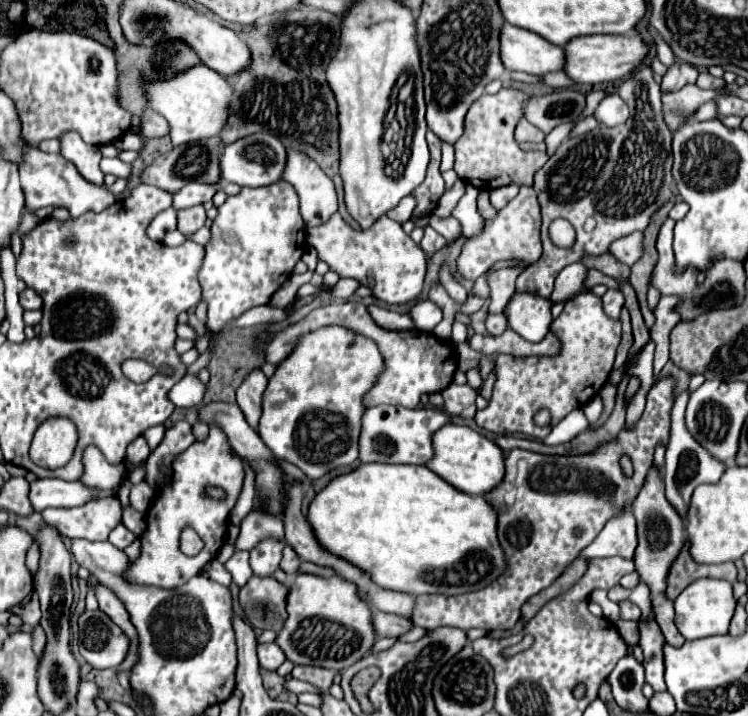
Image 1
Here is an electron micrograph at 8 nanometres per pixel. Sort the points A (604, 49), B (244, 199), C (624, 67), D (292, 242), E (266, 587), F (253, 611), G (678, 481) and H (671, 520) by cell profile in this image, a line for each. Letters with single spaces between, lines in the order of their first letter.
A C
B D
E F
G
H

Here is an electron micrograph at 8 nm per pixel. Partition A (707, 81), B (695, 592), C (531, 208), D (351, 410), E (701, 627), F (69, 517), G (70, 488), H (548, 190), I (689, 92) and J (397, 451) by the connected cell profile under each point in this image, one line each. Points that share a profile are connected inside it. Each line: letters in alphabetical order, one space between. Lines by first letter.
A
B E
C
D
F
G
H
I
J

